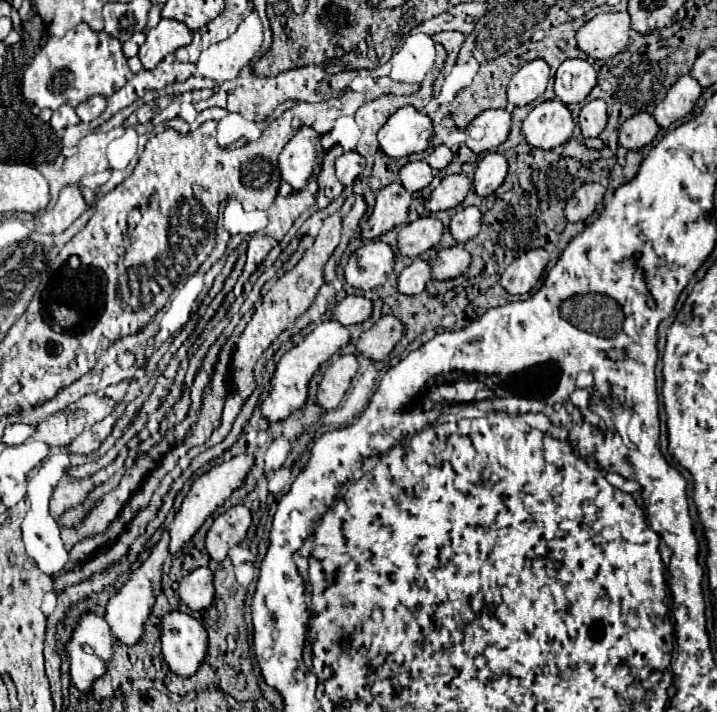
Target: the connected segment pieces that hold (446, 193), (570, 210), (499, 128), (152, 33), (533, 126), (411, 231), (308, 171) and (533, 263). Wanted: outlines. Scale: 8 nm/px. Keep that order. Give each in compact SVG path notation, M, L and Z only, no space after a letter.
M463 174L445 176L439 182L439 186L431 192L431 198L425 202L425 208L431 212L455 208L465 200L465 196L469 194L469 188L471 188L471 182L467 176Z
M583 184L567 202L567 208L565 208L567 220L579 222L589 218L595 212L597 204L603 200L603 196L605 196L605 188L601 184Z
M485 110L465 128L467 132L465 144L473 152L481 154L485 150L503 144L509 130L511 130L511 114L507 110Z
M161 20L147 32L147 40L139 50L139 60L145 70L153 70L167 54L191 42L191 30L177 20Z
M547 100L537 104L523 122L523 134L533 148L551 150L567 142L573 134L575 122L569 108L561 100Z
M431 216L419 218L399 230L397 234L399 252L403 256L415 258L421 252L427 252L429 248L437 246L441 236L443 236L443 224L437 218L431 218Z
M301 126L301 130L287 142L287 146L279 154L279 170L281 178L295 190L305 190L309 178L321 172L325 150L321 146L319 134L309 128Z
M543 248L529 250L527 254L515 258L505 268L501 276L501 286L509 294L527 294L541 278L547 262L549 262L549 254Z

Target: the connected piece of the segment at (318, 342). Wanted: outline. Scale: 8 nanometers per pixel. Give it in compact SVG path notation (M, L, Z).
M327 320L327 322L321 322L309 336L305 336L303 342L299 342L295 348L291 348L287 354L283 354L283 358L277 362L277 370L275 370L275 376L271 382L273 390L269 392L269 396L261 404L263 416L269 422L279 422L279 420L287 420L291 414L305 408L307 396L309 396L309 382L311 382L313 374L341 346L349 344L349 340L351 340L351 334L343 324L339 324L337 320Z

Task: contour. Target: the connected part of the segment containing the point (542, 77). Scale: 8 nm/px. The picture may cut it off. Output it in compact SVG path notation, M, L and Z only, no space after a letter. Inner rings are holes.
M545 60L527 62L513 74L507 86L507 98L515 106L527 106L545 92L549 82L549 66Z

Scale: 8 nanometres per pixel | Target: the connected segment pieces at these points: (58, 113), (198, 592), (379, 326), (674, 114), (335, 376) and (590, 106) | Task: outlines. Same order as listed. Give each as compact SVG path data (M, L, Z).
M61 106L53 112L53 118L51 118L51 126L53 130L61 130L61 128L67 128L71 124L79 124L79 116L75 114L75 110L71 106Z
M197 568L189 576L181 580L179 598L191 610L207 610L213 606L215 586L213 586L213 572L209 568Z
M381 316L361 338L357 340L357 350L371 360L385 360L391 350L403 338L403 322L395 316Z
M681 76L673 88L667 92L665 100L655 108L653 118L661 128L669 128L675 120L693 112L697 98L701 96L701 86L695 78Z
M353 354L335 356L319 384L319 390L317 390L319 404L323 408L337 408L357 370L359 370L359 362Z
M591 100L581 108L579 126L585 138L595 138L603 132L607 124L607 104L605 100Z

